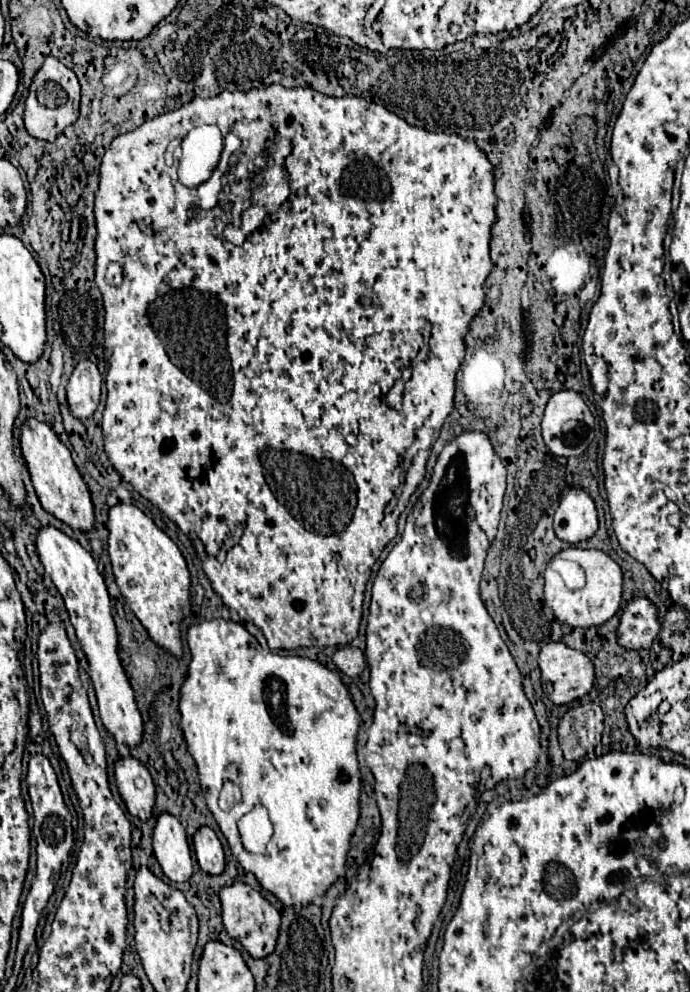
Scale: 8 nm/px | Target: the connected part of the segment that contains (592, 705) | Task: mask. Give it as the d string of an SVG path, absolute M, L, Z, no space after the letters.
M575 702L561 716L557 726L557 738L565 760L579 760L601 743L603 714L597 702Z

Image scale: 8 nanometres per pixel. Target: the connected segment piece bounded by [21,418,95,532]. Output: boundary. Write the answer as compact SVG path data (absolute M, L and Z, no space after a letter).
M29 418L21 426L21 452L27 462L31 482L35 486L35 492L39 496L43 510L47 510L49 514L53 514L55 518L59 518L73 530L81 530L81 532L93 530L95 512L93 512L89 488L87 488L83 476L79 474L69 448L65 444L61 444L57 434L47 424L37 422L35 418Z

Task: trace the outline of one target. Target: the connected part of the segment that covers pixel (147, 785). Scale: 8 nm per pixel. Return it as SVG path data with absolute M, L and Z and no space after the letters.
M131 756L117 760L115 782L129 814L141 822L147 822L153 816L155 806L155 784L149 770Z

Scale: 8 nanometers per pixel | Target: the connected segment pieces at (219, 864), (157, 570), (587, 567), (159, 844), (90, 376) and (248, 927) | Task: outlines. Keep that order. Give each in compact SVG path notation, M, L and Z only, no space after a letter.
M207 826L199 828L197 834L193 836L193 846L195 846L197 862L203 872L207 872L207 874L223 872L223 868L225 868L223 846L211 828L207 828Z
M117 504L109 510L107 552L115 582L149 638L175 658L183 658L181 622L191 614L191 574L177 544L137 506Z
M577 546L561 550L559 556L565 560L571 560L583 568L585 586L571 590L565 586L563 578L555 570L547 568L545 570L545 600L551 606L551 610L555 612L555 616L573 628L577 628L577 626L589 628L589 626L599 626L599 624L607 622L617 612L617 608L621 604L623 574L621 574L619 564L615 560L611 560L601 550L587 550L587 548L577 548Z
M161 814L153 830L153 848L163 874L171 882L187 882L193 874L191 850L187 844L185 828L171 814Z
M81 360L75 366L67 384L67 402L73 416L83 420L95 412L101 396L101 382L103 380L95 362Z
M237 882L233 886L223 888L219 898L221 898L221 906L223 906L223 912L221 912L223 924L229 932L229 936L239 940L241 946L253 958L263 958L263 956L269 956L271 952L275 952L275 944L277 944L279 928L281 928L281 916L255 888L243 884L243 882Z

